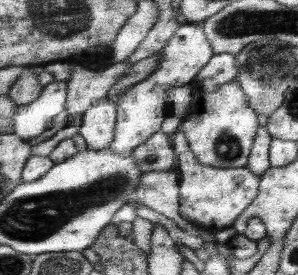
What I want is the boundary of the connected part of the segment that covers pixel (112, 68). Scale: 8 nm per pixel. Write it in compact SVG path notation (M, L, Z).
M132 62L105 65L94 72L87 64L74 64L75 76L69 81L68 111L71 116L82 117L88 110L103 99L108 98L110 90L128 76L134 69Z

